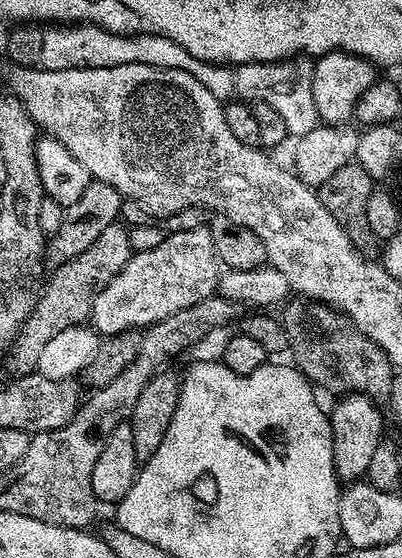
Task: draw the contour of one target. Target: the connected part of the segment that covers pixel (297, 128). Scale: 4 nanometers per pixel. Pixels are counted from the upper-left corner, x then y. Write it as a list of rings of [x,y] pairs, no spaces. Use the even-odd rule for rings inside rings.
[[[307,56],[288,58],[285,62],[246,62],[244,66],[234,67],[234,97],[248,104],[269,104],[285,119],[288,135],[300,138],[321,125],[317,104],[313,104],[314,67],[314,61]]]

